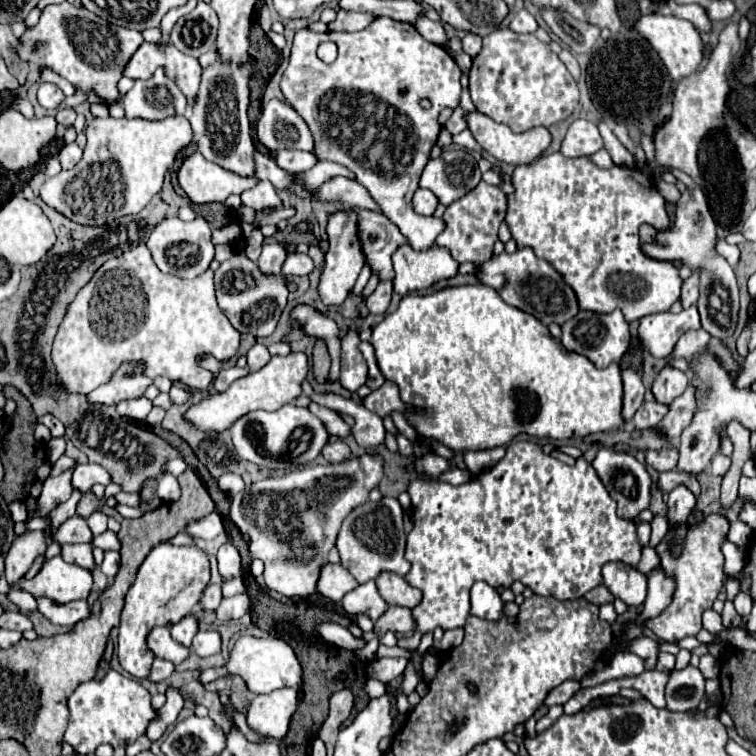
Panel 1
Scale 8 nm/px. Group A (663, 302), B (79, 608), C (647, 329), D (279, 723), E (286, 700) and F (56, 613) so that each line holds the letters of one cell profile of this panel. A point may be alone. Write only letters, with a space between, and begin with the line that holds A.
A
B F
C
D E

